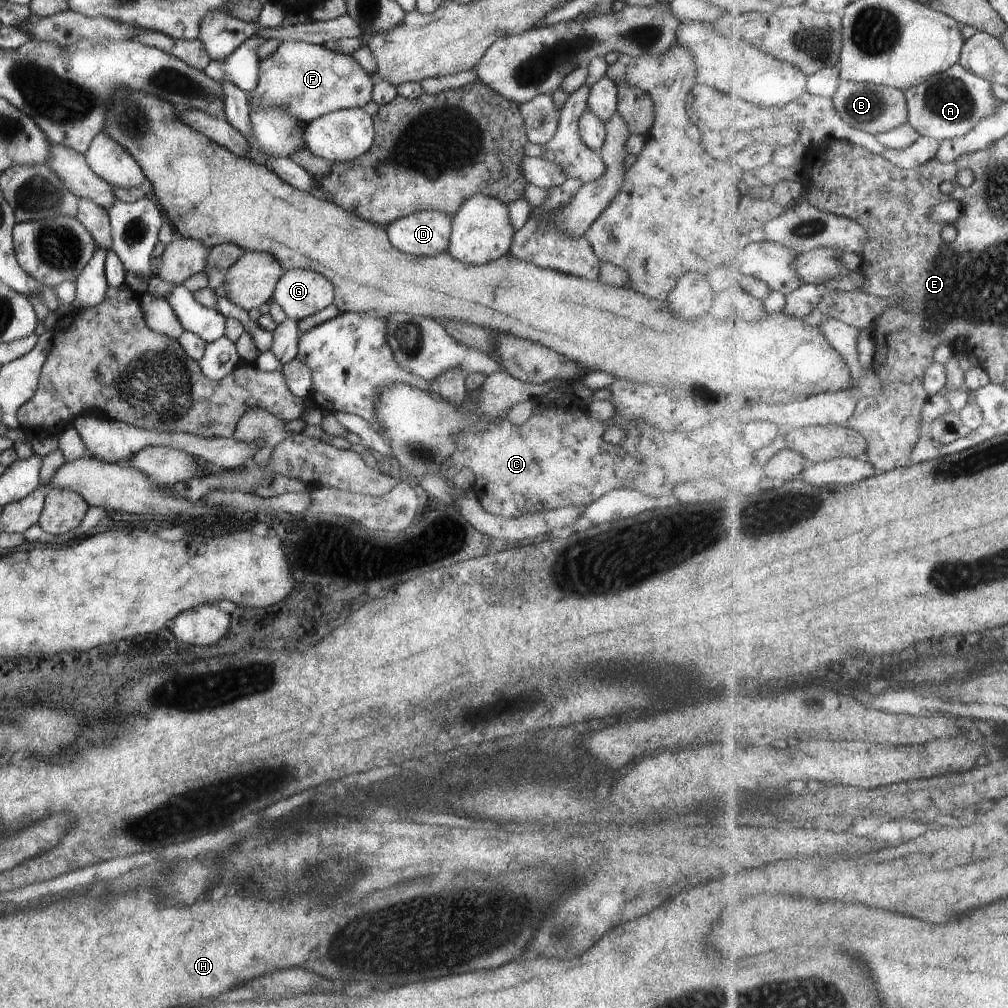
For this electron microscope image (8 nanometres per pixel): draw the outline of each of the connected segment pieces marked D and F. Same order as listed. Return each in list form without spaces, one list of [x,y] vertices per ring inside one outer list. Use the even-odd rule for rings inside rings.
[[[417,211],[394,220],[384,231],[399,252],[430,257],[448,250],[450,217],[439,211]]]
[[[283,41],[269,56],[258,61],[257,82],[248,96],[248,106],[251,111],[273,106],[288,111],[294,119],[306,123],[331,111],[363,107],[371,100],[371,88],[373,88],[371,77],[361,69],[351,55],[332,51],[323,45],[303,41]]]

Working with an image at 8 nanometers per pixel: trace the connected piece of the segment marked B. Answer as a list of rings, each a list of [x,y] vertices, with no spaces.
[[[841,80],[840,87],[832,99],[841,118],[849,126],[872,135],[883,134],[908,123],[906,94],[895,87]]]

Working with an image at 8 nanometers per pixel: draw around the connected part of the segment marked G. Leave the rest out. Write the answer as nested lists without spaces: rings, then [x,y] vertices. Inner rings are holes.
[[[289,269],[277,279],[271,300],[279,305],[287,317],[298,321],[326,307],[333,297],[333,285],[324,276],[307,269]]]

